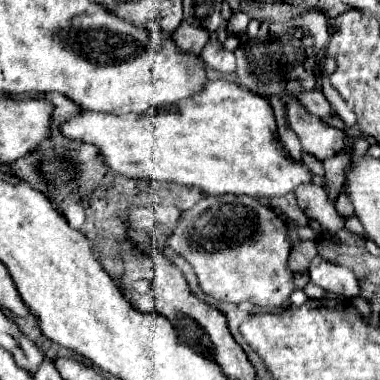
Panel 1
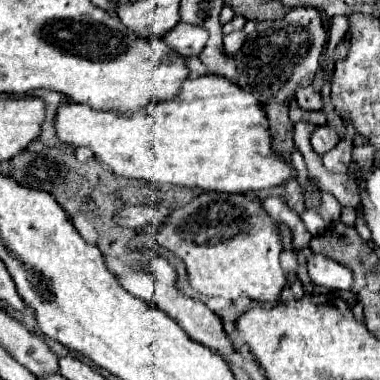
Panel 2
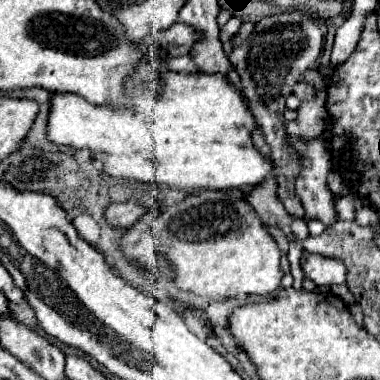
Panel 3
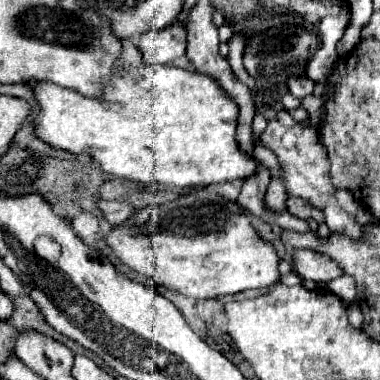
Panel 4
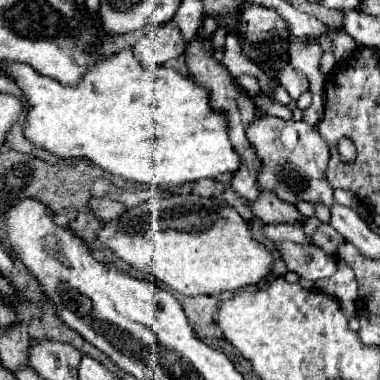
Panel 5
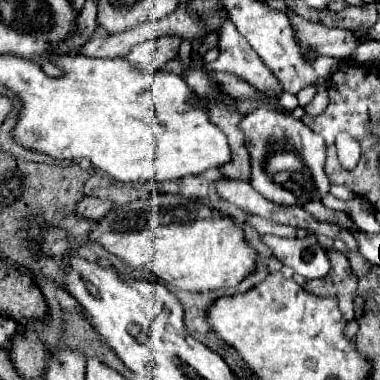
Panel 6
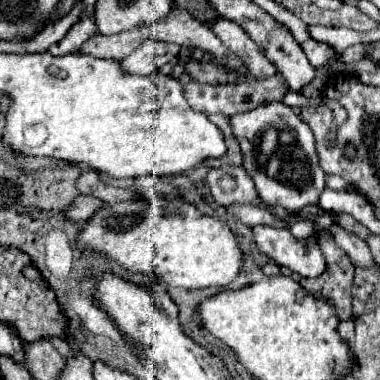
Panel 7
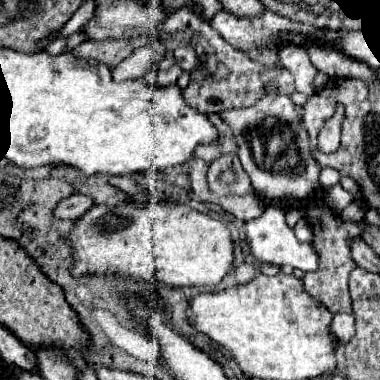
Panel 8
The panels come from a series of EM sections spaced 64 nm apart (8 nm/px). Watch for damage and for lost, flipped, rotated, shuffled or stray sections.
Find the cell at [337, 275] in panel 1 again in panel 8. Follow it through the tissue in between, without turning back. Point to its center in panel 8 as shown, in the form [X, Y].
[274, 241]

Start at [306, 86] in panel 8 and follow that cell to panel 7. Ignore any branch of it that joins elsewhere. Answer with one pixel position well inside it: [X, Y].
[279, 46]

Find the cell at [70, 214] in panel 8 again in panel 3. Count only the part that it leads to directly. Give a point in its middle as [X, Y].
[119, 215]

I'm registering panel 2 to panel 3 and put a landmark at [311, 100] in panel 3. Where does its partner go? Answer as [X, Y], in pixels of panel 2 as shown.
[311, 100]

